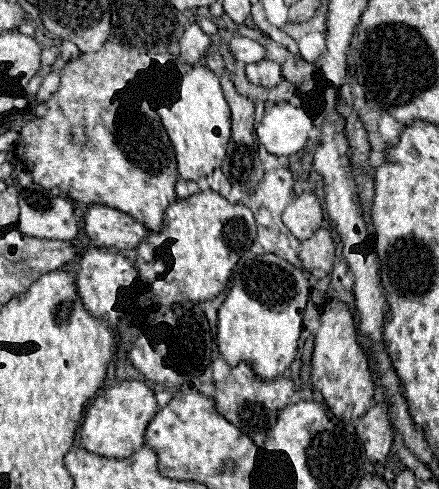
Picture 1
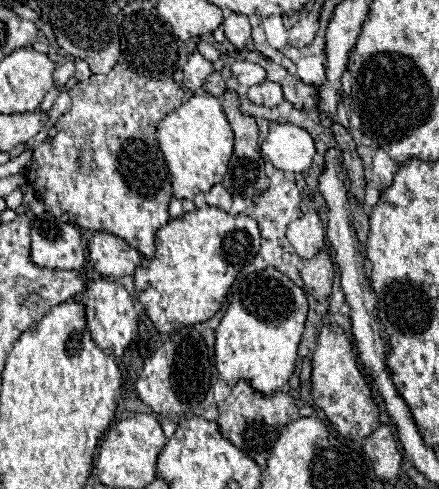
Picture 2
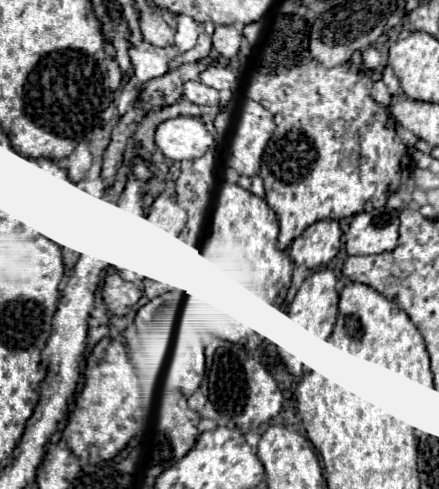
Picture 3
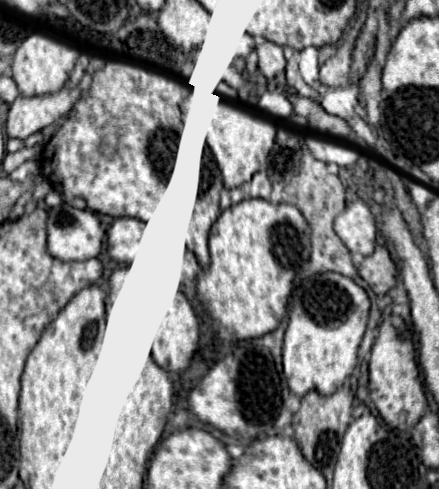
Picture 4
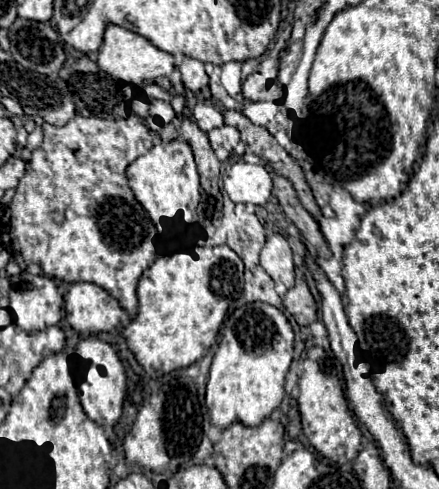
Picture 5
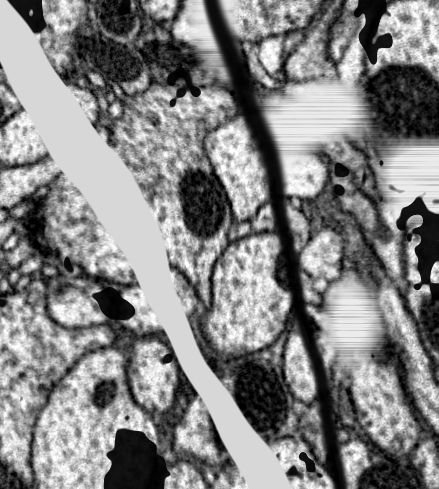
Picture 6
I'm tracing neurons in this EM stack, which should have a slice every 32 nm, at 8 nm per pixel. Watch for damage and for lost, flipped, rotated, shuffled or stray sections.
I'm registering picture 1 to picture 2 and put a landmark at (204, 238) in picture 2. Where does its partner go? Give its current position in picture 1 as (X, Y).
(209, 222)

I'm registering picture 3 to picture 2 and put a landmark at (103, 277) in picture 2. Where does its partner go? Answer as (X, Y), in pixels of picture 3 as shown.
(324, 266)

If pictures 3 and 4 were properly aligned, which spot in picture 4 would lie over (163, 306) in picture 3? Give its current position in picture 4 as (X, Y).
(340, 287)

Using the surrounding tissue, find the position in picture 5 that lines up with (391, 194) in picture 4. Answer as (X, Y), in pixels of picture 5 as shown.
(304, 230)

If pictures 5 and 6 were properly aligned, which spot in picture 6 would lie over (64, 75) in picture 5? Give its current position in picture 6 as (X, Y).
(140, 45)

